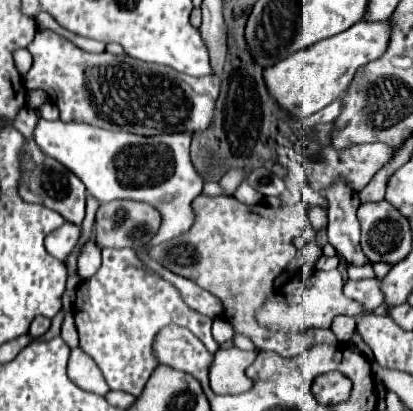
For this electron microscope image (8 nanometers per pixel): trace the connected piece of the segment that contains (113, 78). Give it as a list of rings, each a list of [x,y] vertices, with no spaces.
[[[39,30],[27,50],[33,56],[33,66],[23,78],[25,88],[45,90],[49,102],[59,108],[63,122],[87,122],[139,136],[205,132],[213,122],[215,100],[221,86],[219,76],[193,78],[125,54],[91,54],[51,30]]]

